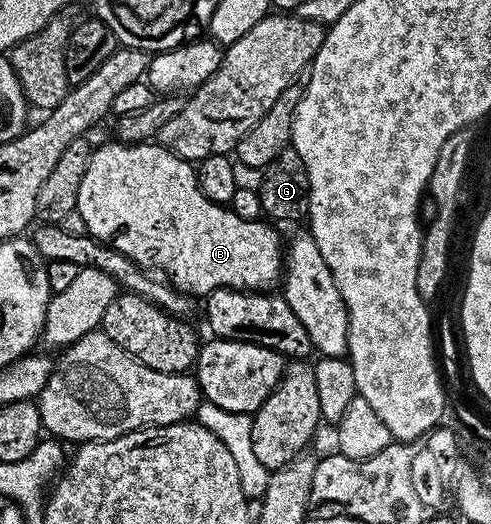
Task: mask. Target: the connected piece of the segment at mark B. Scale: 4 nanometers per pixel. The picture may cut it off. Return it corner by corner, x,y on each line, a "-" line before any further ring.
110,142
111,144
103,144
94,153
90,153
87,169
85,170
85,178
81,178
81,186
77,190
77,202
75,203
75,211
81,214
81,218
85,218
85,226
87,227
87,235
95,237
103,244
108,244
110,248
116,248
121,254
125,254
132,262
141,269
151,274
158,274
160,277
166,278
171,287
179,292
185,292
192,298
206,298
213,290
218,288
242,288
244,290
271,290
280,283
281,273
285,268
285,244
279,241
279,232
270,223
264,222
262,219
246,220
239,218
237,214
231,211
230,207
222,204
215,204
209,198
205,198
205,194
201,194
199,189
199,178
196,169
193,167
192,161
183,160
176,152
163,147
158,142
148,142
145,144
120,144
118,142

